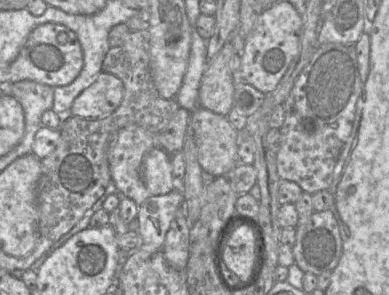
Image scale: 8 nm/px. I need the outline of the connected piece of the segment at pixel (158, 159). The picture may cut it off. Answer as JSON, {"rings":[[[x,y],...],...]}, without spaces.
{"rings":[[[155,147],[143,156],[140,175],[151,196],[164,195],[176,188],[171,155],[161,147]]]}

